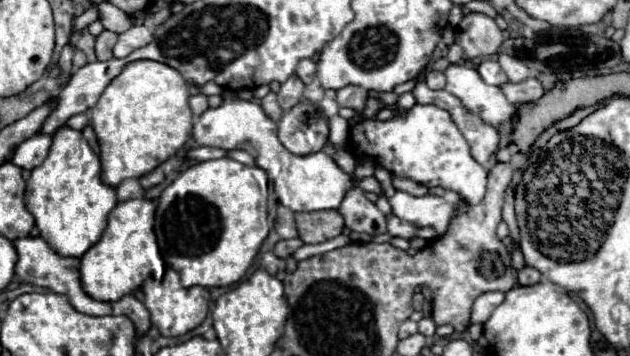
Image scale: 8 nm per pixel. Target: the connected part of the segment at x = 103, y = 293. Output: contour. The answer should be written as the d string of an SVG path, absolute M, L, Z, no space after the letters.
M136 198L119 202L111 210L109 226L105 228L101 240L81 258L81 282L83 290L91 298L117 302L119 298L137 290L148 278L163 278L166 266L154 230L157 205L158 200Z

